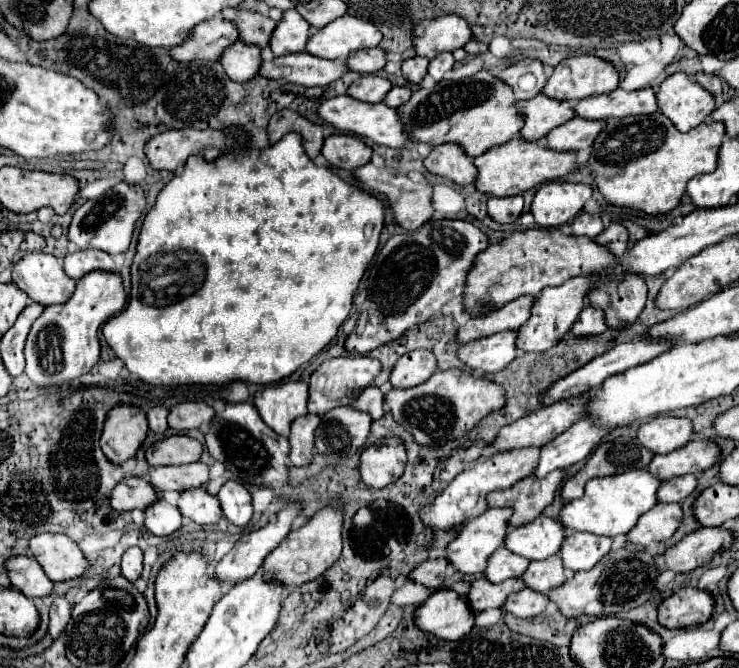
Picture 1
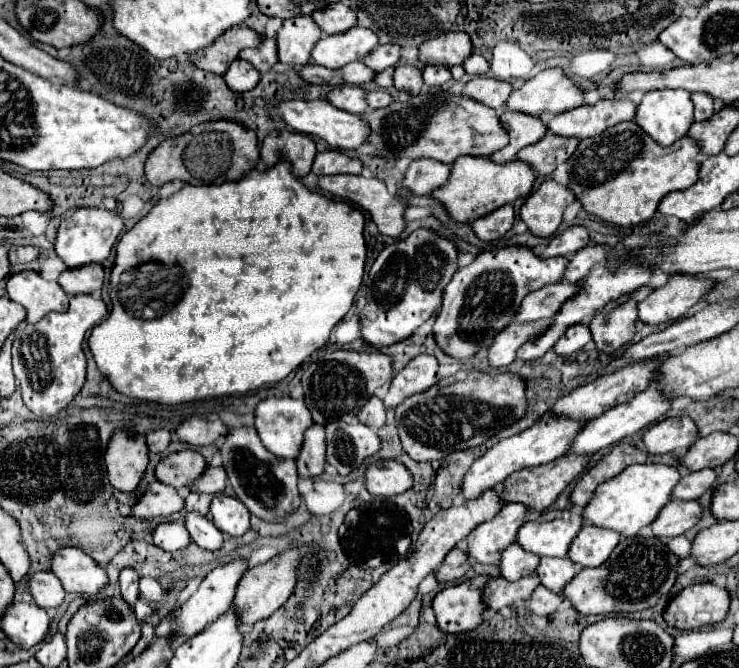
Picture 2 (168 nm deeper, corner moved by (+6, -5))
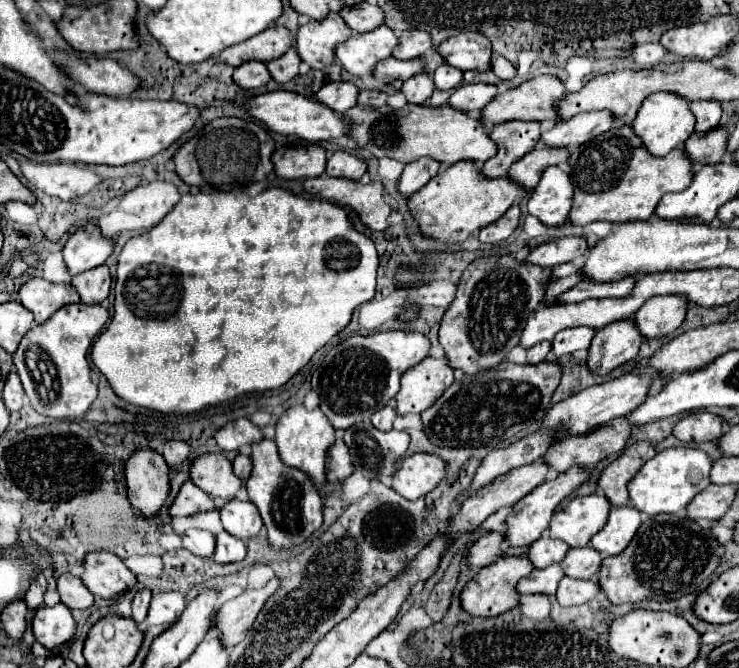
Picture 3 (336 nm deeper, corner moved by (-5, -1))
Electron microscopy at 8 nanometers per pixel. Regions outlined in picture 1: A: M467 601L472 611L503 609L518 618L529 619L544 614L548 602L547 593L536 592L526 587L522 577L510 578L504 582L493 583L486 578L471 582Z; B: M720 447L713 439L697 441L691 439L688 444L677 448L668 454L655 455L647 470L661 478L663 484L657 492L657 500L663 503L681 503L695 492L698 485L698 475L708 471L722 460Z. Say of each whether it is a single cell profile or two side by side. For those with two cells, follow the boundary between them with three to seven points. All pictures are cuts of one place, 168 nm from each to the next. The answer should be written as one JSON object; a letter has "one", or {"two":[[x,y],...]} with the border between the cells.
{"A":{"two":[[526,588],[524,587],[512,593],[505,600],[501,606],[502,608]]},"B":{"two":[[697,476],[694,473],[686,473],[663,481]]}}

